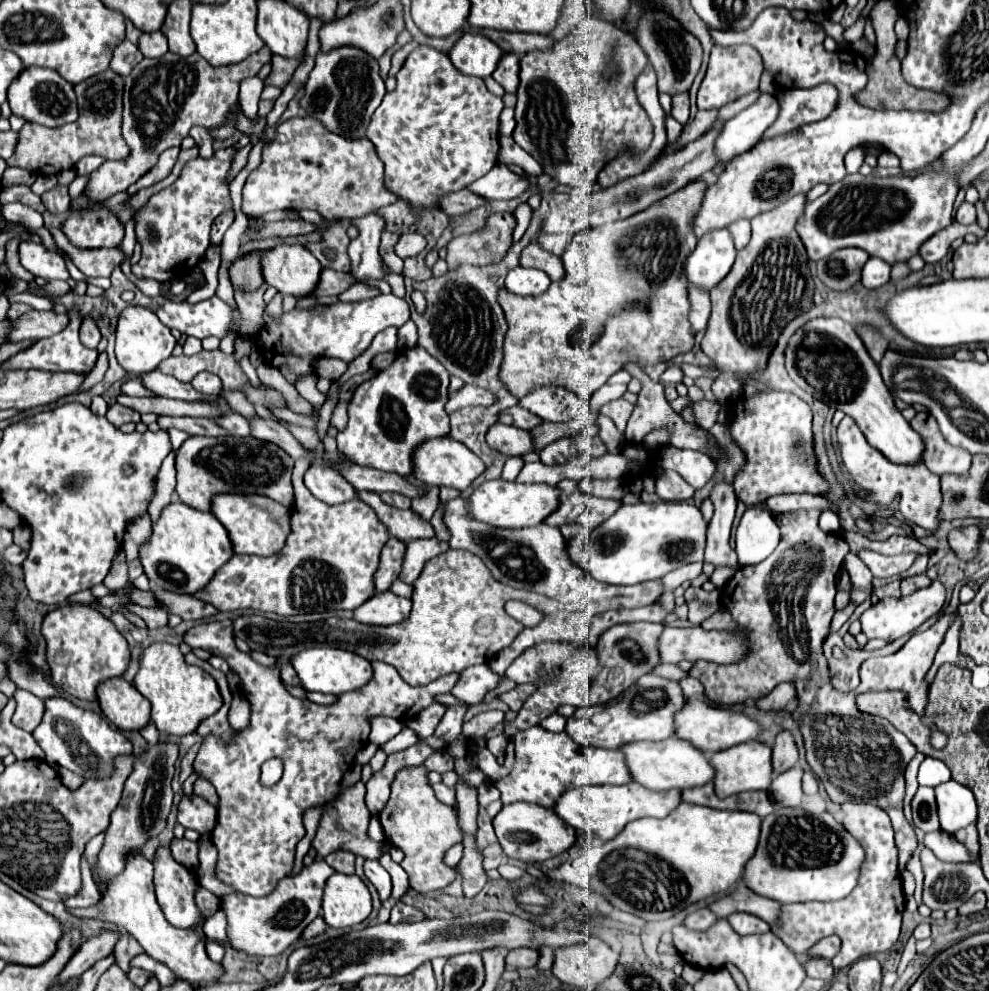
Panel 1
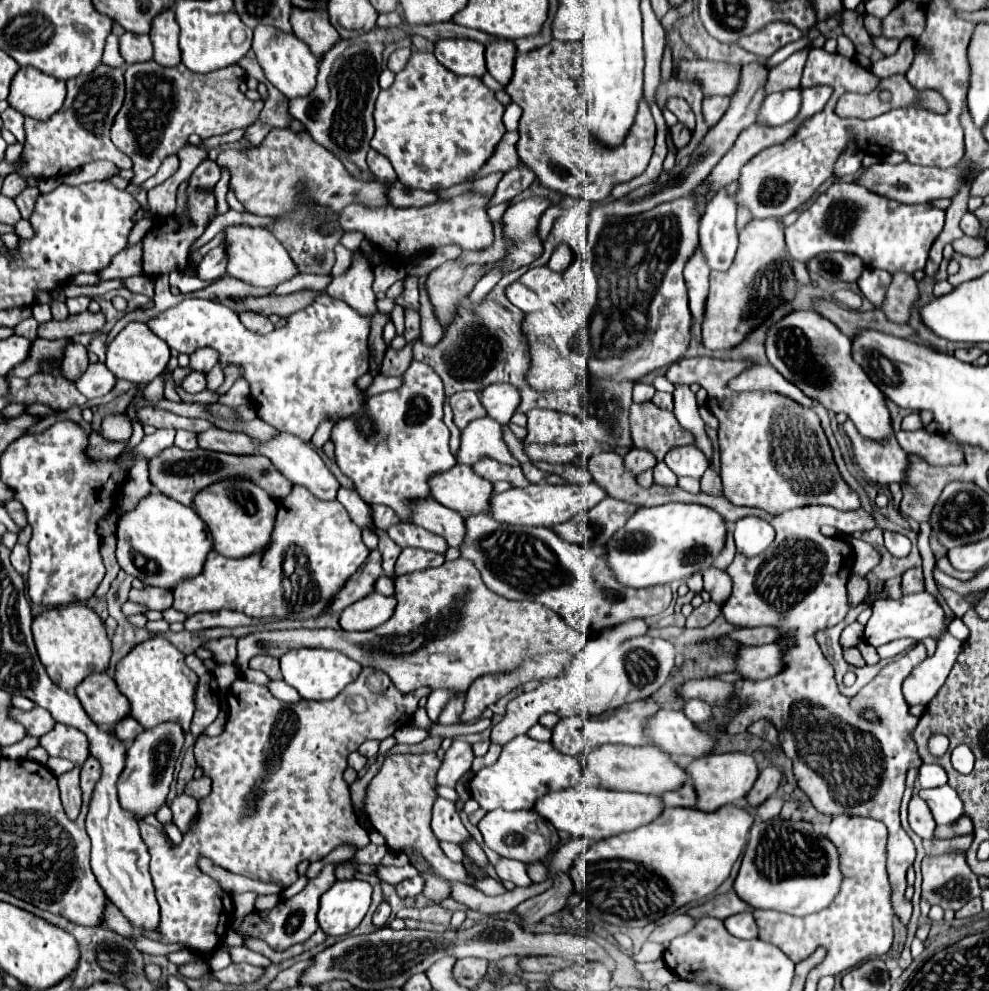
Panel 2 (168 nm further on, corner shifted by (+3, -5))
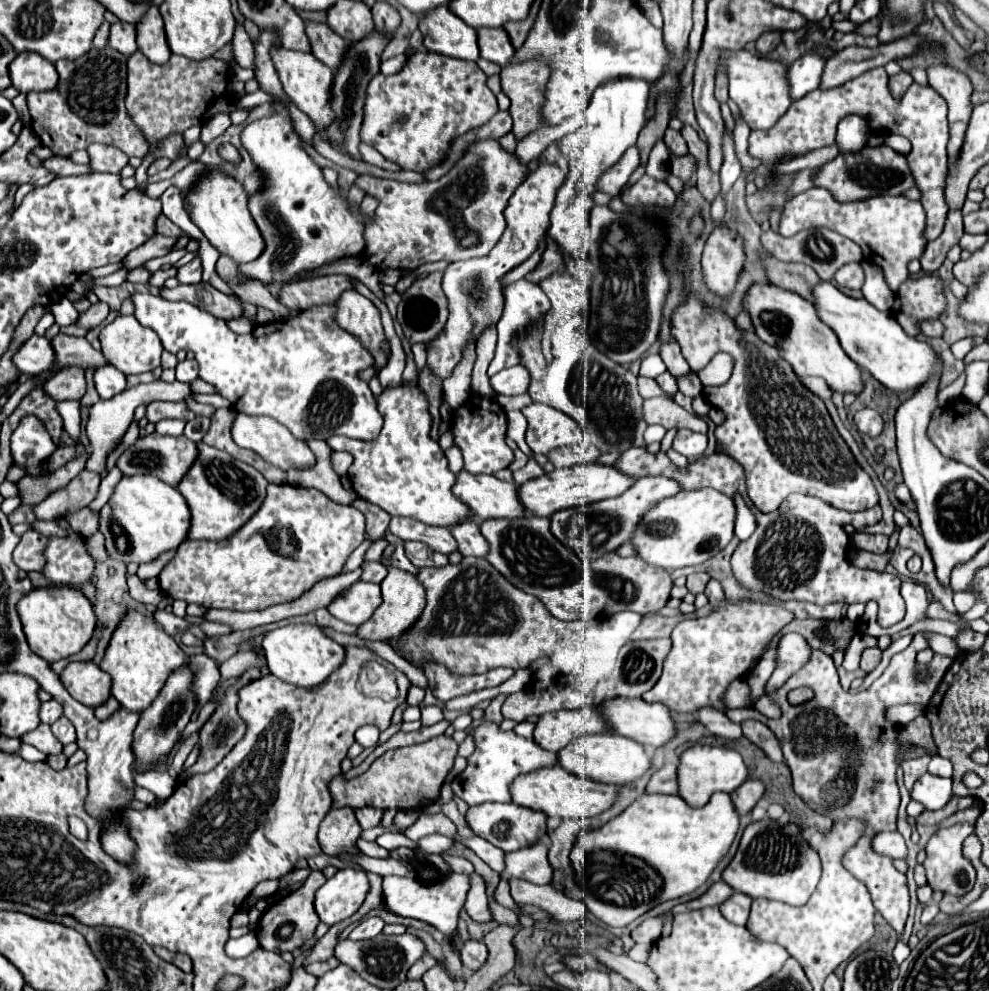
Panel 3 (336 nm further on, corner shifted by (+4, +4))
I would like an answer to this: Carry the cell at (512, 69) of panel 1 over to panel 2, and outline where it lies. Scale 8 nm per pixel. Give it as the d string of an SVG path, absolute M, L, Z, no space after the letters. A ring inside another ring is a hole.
M498 39L498 43L494 41L494 43L486 45L486 67L488 67L488 73L504 87L512 79L514 57L516 57L514 41Z

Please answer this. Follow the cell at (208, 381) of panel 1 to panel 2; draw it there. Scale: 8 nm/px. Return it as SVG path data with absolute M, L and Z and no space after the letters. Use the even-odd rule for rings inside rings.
M192 371L184 381L182 381L182 389L186 393L200 393L206 389L206 375L204 373L198 373L198 371Z

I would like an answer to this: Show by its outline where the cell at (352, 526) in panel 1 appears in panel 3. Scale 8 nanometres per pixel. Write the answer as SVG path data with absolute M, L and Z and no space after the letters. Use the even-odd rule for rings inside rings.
M269 484L267 498L261 508L241 526L233 536L211 542L211 540L187 540L179 546L175 558L159 574L159 588L175 600L193 602L207 608L229 608L229 610L265 610L269 606L291 602L307 592L315 582L335 576L341 572L349 554L365 540L365 518L353 506L331 502L317 490L297 488L289 484Z

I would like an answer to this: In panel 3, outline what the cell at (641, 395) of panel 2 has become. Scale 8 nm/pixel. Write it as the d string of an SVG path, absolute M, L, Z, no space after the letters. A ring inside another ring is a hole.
M639 376L639 394L641 394L643 398L667 396L667 394L659 388L659 384L657 384L655 380L651 380L651 378L641 378L641 376Z

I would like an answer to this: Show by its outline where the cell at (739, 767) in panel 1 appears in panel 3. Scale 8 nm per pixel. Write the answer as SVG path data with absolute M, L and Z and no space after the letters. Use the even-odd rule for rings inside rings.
M695 744L679 756L679 796L689 806L705 806L713 792L733 792L747 780L747 766L741 760L741 754L725 746L701 746Z

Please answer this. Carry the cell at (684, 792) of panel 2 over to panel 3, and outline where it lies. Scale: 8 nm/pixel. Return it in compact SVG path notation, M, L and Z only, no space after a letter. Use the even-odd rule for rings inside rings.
M667 762L657 770L647 784L647 794L677 794L677 764Z

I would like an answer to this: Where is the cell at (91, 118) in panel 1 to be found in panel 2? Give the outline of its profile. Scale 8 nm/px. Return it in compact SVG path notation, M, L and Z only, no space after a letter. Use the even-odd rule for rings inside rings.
M100 65L96 67L96 71L88 75L80 75L76 79L66 81L66 85L68 95L64 107L52 119L48 121L36 121L30 117L26 119L24 123L26 143L16 173L22 177L36 179L62 177L96 159L106 159L120 169L130 169L132 161L122 151L118 151L110 141L110 127L114 115L118 113L124 101L124 71Z

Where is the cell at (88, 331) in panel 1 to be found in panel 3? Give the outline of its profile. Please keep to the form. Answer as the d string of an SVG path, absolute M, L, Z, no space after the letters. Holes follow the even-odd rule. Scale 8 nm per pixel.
M61 368L55 376L47 380L45 386L45 392L57 402L81 400L85 396L85 390L87 382L81 368Z

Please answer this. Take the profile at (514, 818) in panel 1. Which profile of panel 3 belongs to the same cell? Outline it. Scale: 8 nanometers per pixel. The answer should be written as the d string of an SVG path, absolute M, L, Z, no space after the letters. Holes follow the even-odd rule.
M485 802L485 804L479 804L479 806L471 806L465 814L465 820L477 836L489 840L493 846L501 848L503 852L527 848L527 846L535 844L547 832L547 816L545 814L523 808L523 806L517 806L513 802L509 802L509 804Z

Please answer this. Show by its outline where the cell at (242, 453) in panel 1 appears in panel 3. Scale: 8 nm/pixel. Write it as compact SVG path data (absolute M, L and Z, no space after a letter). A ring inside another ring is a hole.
M147 434L137 438L135 444L131 444L117 460L117 468L125 474L125 476L133 476L133 474L151 474L157 476L159 480L177 486L181 482L181 478L187 474L187 470L191 468L191 462L195 462L197 456L197 444L193 440L189 440L187 436L161 436L161 434Z

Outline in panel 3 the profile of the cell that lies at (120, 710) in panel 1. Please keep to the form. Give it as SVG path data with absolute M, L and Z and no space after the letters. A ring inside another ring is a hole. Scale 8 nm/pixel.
M69 662L59 680L81 704L95 708L111 696L111 678L93 662Z

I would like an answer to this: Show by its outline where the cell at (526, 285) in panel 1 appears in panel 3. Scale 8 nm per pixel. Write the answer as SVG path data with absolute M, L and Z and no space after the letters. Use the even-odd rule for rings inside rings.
M519 280L519 282L513 282L505 288L505 310L503 310L501 320L497 322L497 348L495 348L495 356L489 364L489 376L521 362L517 338L533 328L539 328L543 322L543 316L547 314L549 308L551 308L551 302L539 284L533 284L529 280Z

